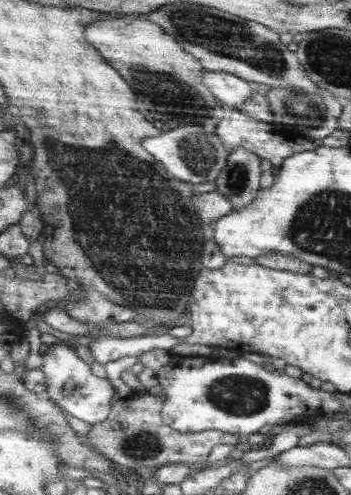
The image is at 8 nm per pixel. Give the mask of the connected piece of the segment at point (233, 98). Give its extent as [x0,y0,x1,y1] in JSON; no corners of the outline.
[203,68,255,108]

